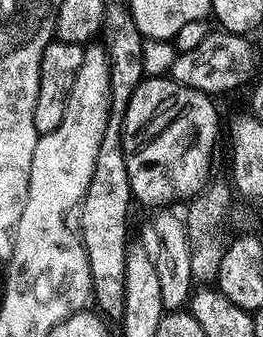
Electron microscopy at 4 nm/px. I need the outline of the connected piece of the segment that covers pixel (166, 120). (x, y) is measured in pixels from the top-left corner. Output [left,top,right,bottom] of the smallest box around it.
[122,76,220,208]

